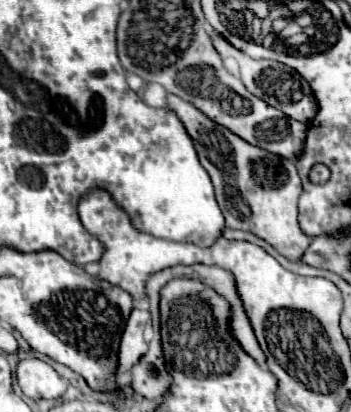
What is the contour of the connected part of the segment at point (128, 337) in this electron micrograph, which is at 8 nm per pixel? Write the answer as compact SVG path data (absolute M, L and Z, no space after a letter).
M140 309L132 311L128 325L124 329L122 341L120 341L120 349L118 349L118 365L114 371L116 377L130 371L142 359L142 355L148 351L148 343L142 337L148 319L150 319L148 311L140 311Z

